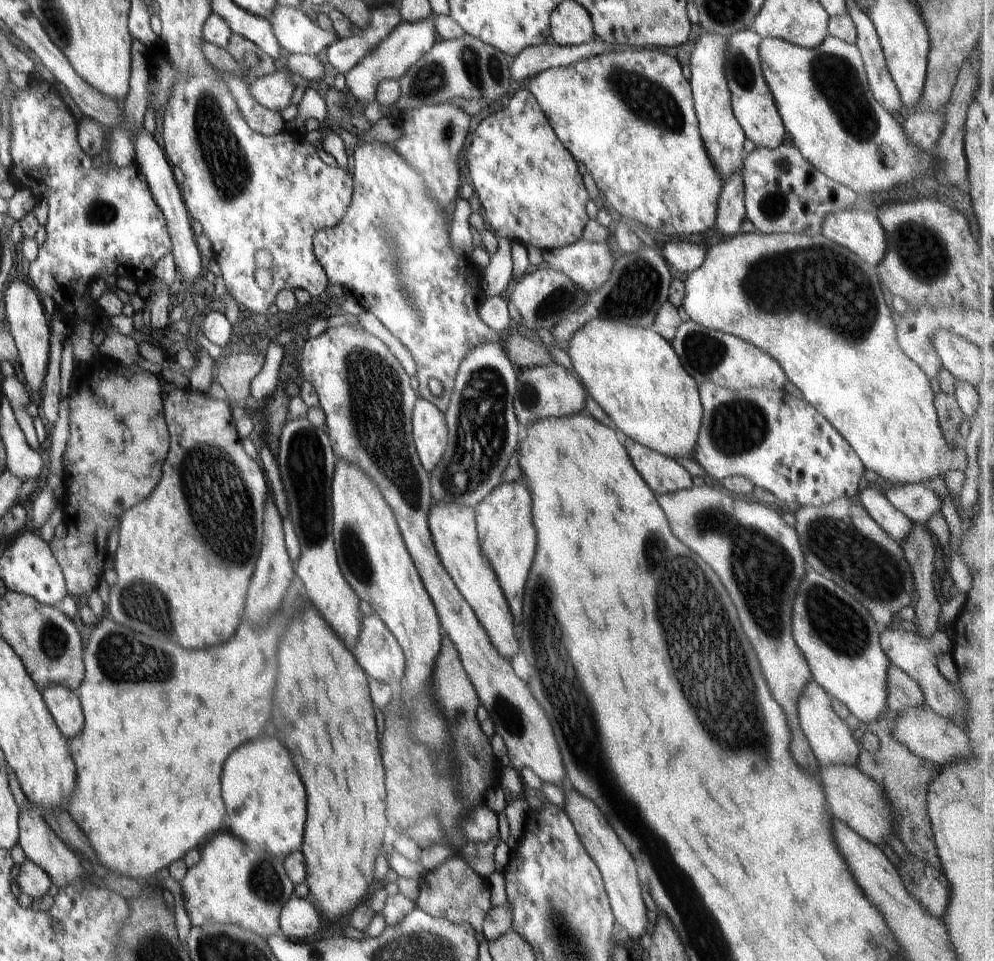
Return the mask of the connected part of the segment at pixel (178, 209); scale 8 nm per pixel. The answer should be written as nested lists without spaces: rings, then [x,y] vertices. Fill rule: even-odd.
[[[140,127],[139,131],[135,134],[133,145],[135,152],[134,163],[144,175],[154,202],[156,202],[158,208],[164,213],[167,229],[173,246],[171,253],[173,254],[175,265],[180,270],[181,274],[195,286],[195,282],[197,282],[200,277],[200,270],[202,270],[201,255],[197,248],[196,236],[194,235],[194,231],[190,224],[192,218],[189,216],[188,209],[186,208],[178,184],[174,181],[172,168],[168,163],[169,160],[154,137],[148,133],[144,127]]]

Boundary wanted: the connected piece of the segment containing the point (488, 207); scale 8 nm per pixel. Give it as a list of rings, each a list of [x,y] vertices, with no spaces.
[[[519,89],[507,99],[502,110],[484,118],[476,126],[466,152],[467,181],[481,200],[481,212],[499,238],[520,241],[542,251],[559,249],[581,239],[589,221],[586,202],[589,194],[578,171],[576,159],[558,140],[538,101],[528,89]]]

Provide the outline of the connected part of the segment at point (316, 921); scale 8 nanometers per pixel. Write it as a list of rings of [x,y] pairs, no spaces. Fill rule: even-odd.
[[[293,894],[282,907],[279,925],[289,939],[310,938],[320,930],[320,916],[309,898],[304,900]]]

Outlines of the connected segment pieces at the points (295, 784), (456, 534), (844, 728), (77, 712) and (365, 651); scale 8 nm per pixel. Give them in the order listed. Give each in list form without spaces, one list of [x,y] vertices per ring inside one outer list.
[[[262,736],[236,748],[224,764],[221,795],[227,810],[226,823],[230,832],[242,839],[246,845],[284,858],[293,852],[301,852],[307,819],[307,796],[304,784],[296,772],[294,762],[286,748],[269,736]]]
[[[434,502],[429,508],[427,521],[440,562],[444,565],[460,594],[476,613],[483,629],[486,629],[490,642],[504,658],[510,660],[511,656],[518,652],[518,638],[513,629],[512,613],[504,598],[504,593],[479,546],[475,510],[466,505]]]
[[[810,679],[802,690],[797,702],[798,722],[806,736],[820,766],[848,765],[857,766],[859,759],[859,744],[848,727],[832,708],[829,694],[814,680]]]
[[[54,684],[40,691],[56,726],[66,740],[78,736],[85,725],[78,694],[62,685]]]
[[[364,615],[354,656],[364,672],[396,689],[406,670],[404,651],[392,631],[376,615]]]

